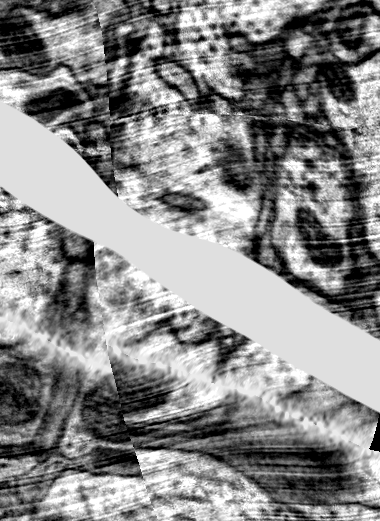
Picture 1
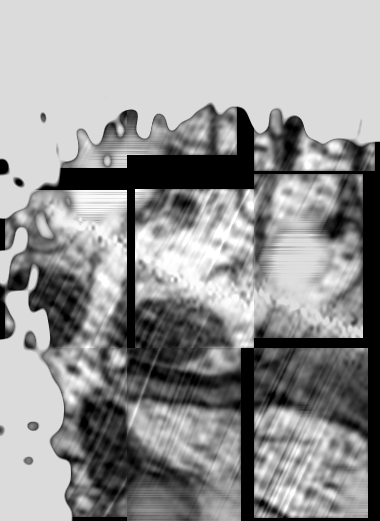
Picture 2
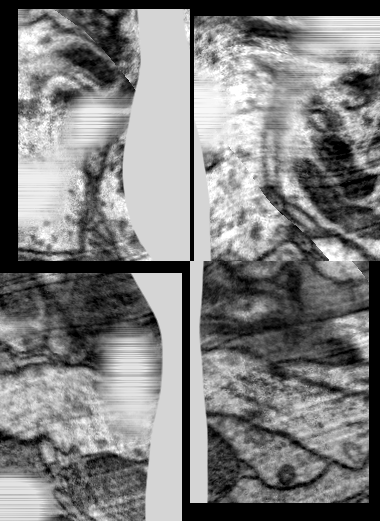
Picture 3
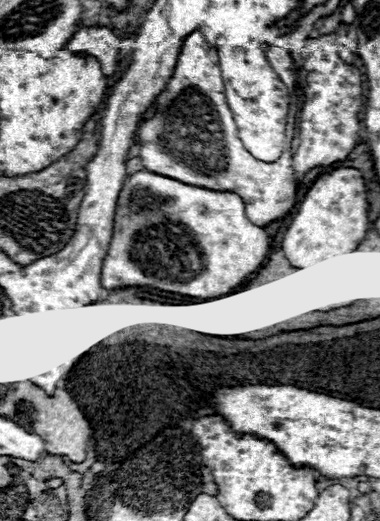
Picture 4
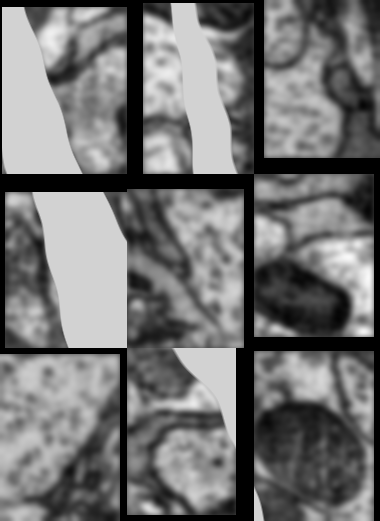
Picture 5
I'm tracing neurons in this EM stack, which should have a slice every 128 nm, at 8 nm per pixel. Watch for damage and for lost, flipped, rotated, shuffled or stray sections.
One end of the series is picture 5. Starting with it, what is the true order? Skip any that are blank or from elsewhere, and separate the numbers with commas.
5, 4, 2, 1, 3

